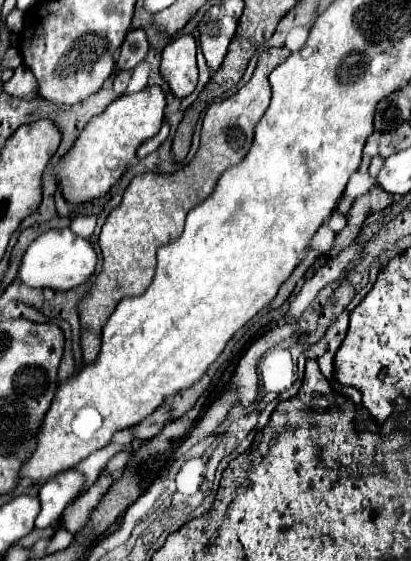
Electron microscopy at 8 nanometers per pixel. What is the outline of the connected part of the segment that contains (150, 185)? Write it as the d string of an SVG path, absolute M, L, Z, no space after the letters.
M268 48L260 54L258 66L250 82L240 88L234 96L212 104L204 116L200 148L196 156L174 174L156 174L146 172L136 176L126 188L122 202L114 208L100 232L100 250L102 250L102 272L98 274L96 284L80 302L80 326L82 326L82 354L86 364L92 364L100 352L100 332L114 312L116 304L124 296L140 296L152 282L156 272L156 250L182 234L186 214L206 200L216 188L218 178L226 168L236 166L248 154L254 128L264 116L270 104L270 72L290 56L288 48Z

